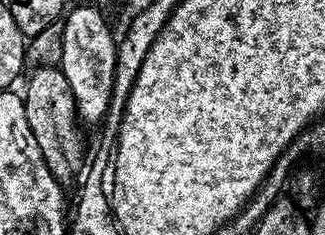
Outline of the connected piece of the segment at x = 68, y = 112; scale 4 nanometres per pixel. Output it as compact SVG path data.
M62 67L36 68L30 75L31 81L28 82L27 92L25 91L23 96L25 118L29 118L29 130L33 130L37 146L41 146L41 158L45 158L53 178L58 180L60 185L67 186L67 183L85 168L83 136L79 133L81 121L79 113L75 111L75 99L69 90L69 82Z

